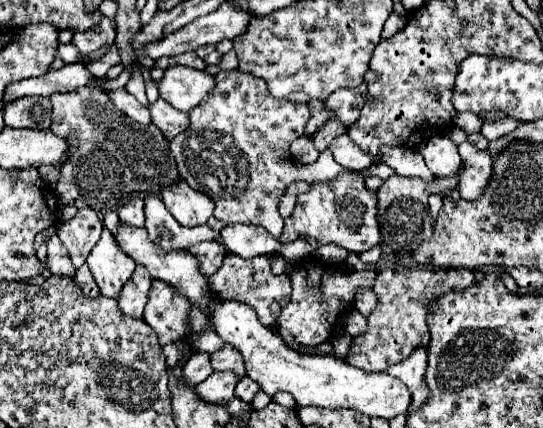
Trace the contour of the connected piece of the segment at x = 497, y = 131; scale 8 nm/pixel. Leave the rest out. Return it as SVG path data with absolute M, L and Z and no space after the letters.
M504 118L495 122L484 122L481 128L481 134L489 141L495 141L498 138L508 134L523 124L512 118Z

